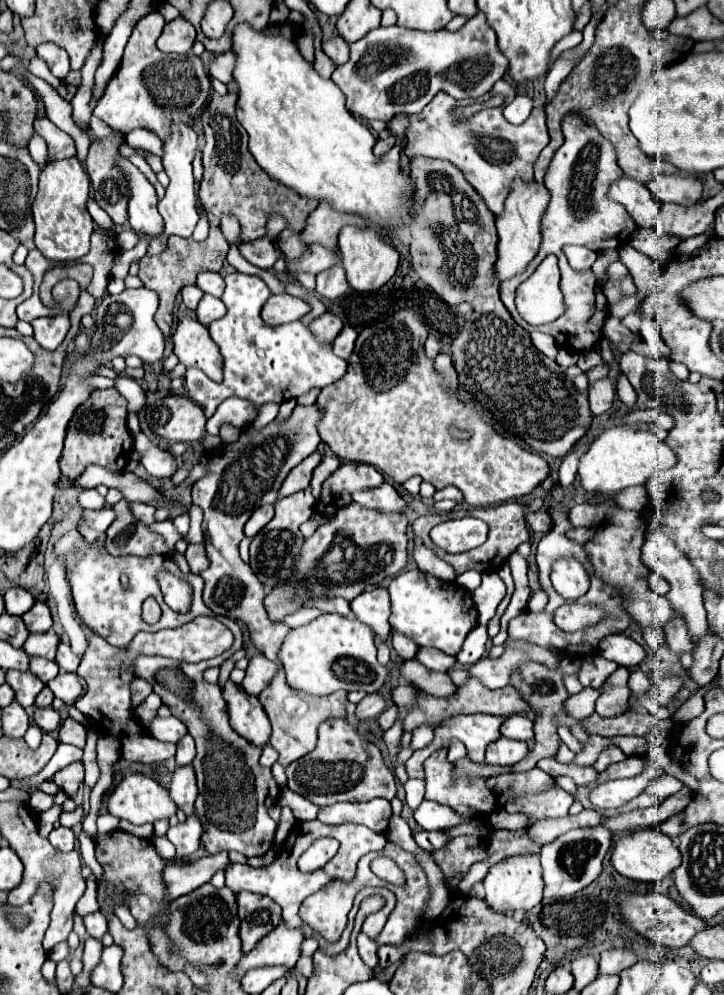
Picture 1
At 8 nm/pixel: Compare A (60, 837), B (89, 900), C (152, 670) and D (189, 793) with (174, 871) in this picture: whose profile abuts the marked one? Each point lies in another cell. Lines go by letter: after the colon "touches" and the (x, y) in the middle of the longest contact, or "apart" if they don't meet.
A: apart
B: apart
C: touches (218, 852)
D: apart

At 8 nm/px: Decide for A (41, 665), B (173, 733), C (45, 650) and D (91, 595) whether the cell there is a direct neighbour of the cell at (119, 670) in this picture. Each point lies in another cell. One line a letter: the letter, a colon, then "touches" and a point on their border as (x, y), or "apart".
A: apart
B: touches (159, 739)
C: apart
D: touches (103, 638)

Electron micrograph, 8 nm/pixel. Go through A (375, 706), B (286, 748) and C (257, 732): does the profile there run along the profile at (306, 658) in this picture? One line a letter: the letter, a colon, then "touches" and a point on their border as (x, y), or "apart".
A: touches (373, 692)
B: touches (306, 691)
C: apart

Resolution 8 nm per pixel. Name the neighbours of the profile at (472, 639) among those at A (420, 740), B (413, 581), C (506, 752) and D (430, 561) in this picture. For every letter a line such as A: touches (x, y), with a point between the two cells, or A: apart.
A: apart
B: touches (464, 640)
C: apart
D: apart

